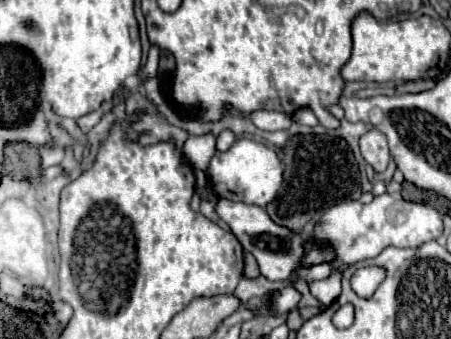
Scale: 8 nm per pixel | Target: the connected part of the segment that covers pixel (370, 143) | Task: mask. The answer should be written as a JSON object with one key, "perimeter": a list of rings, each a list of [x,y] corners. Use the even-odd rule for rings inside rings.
{"perimeter":[[[370,129],[360,137],[360,151],[366,163],[374,167],[376,173],[386,171],[388,161],[390,161],[390,151],[388,151],[388,141],[386,135],[378,129]]]}

